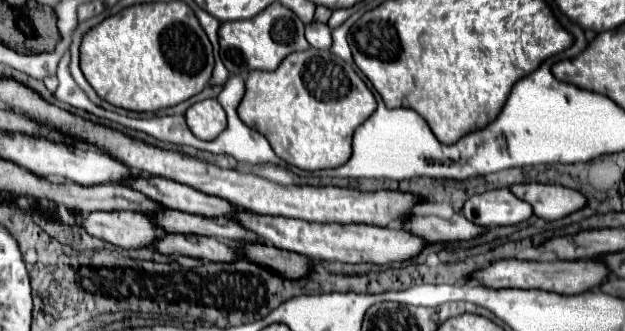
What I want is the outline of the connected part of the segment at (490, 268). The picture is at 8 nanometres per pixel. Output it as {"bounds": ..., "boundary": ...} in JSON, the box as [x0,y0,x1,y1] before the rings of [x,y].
{"bounds":[470,260,608,294],"boundary":[[[496,260],[488,264],[486,268],[474,270],[470,274],[470,280],[478,282],[480,286],[486,288],[540,288],[540,290],[550,290],[558,294],[578,294],[586,292],[590,288],[596,288],[602,278],[608,276],[608,270],[604,264],[596,260],[572,260],[572,262],[528,262],[528,260]]]}

